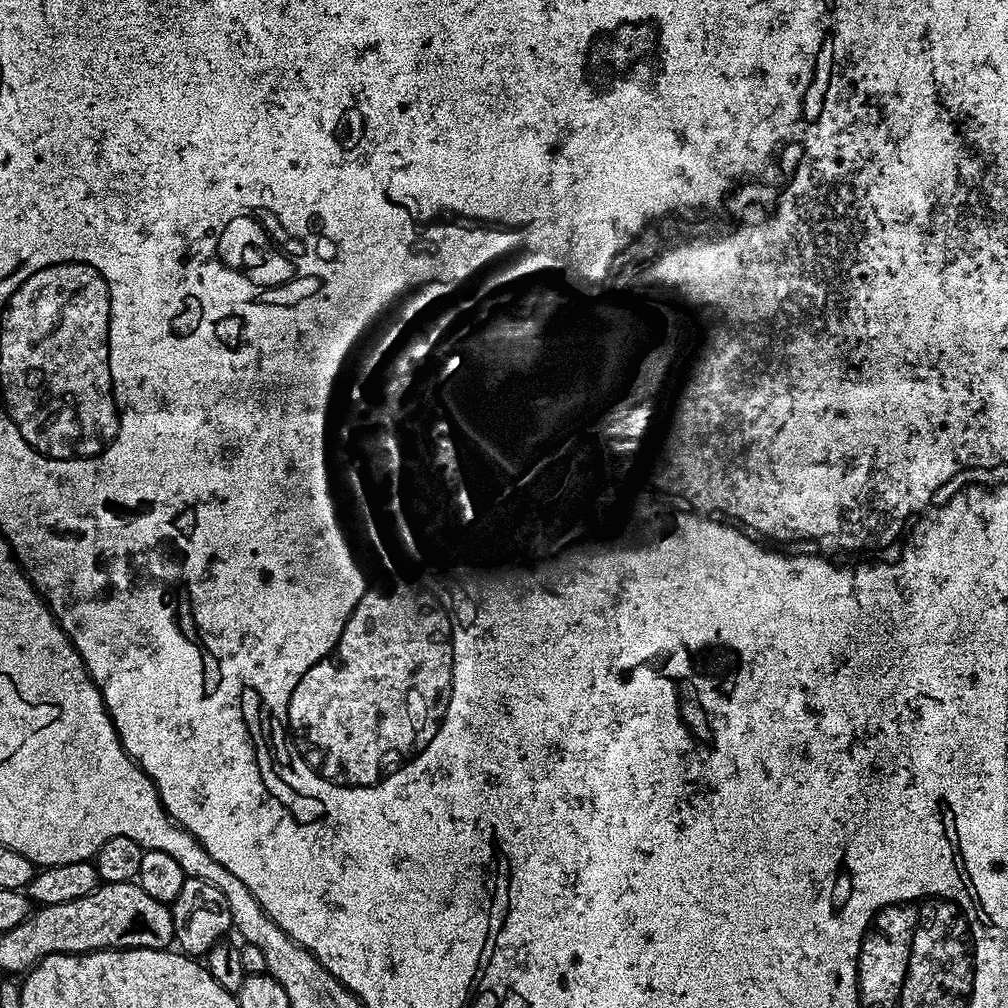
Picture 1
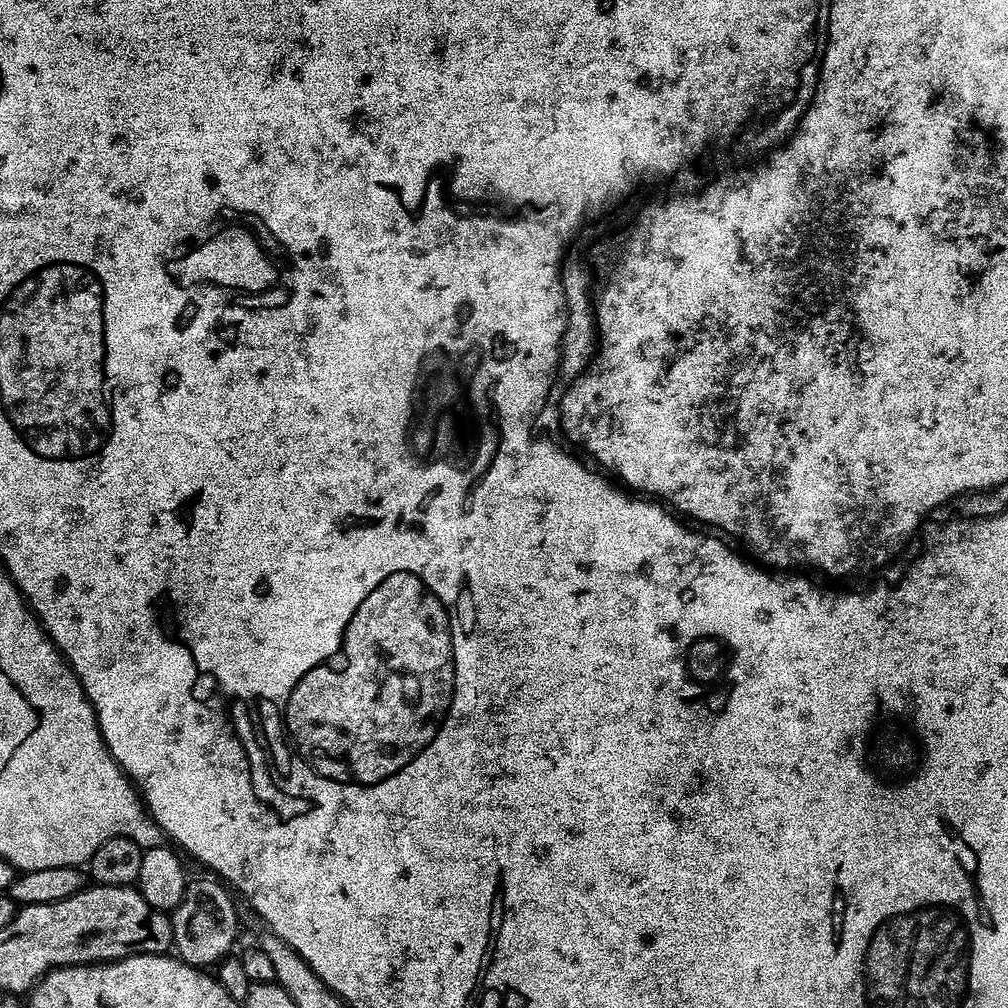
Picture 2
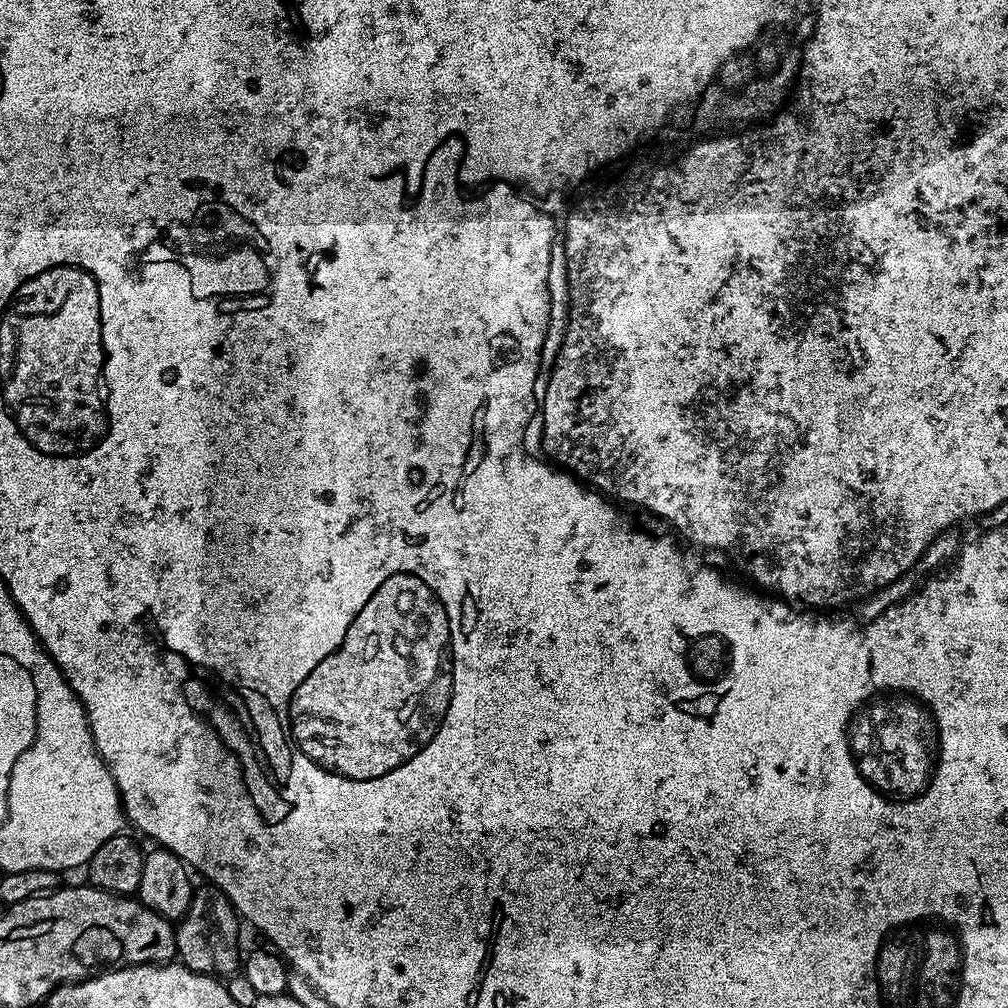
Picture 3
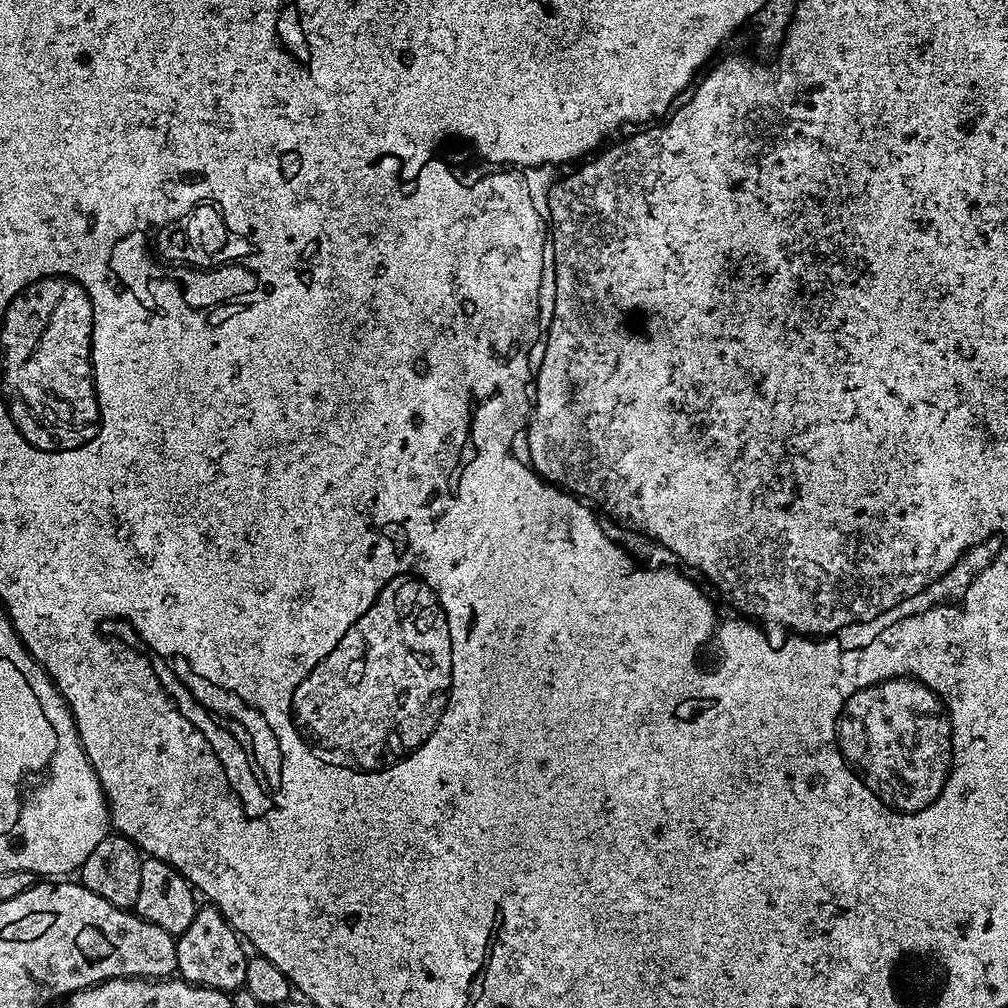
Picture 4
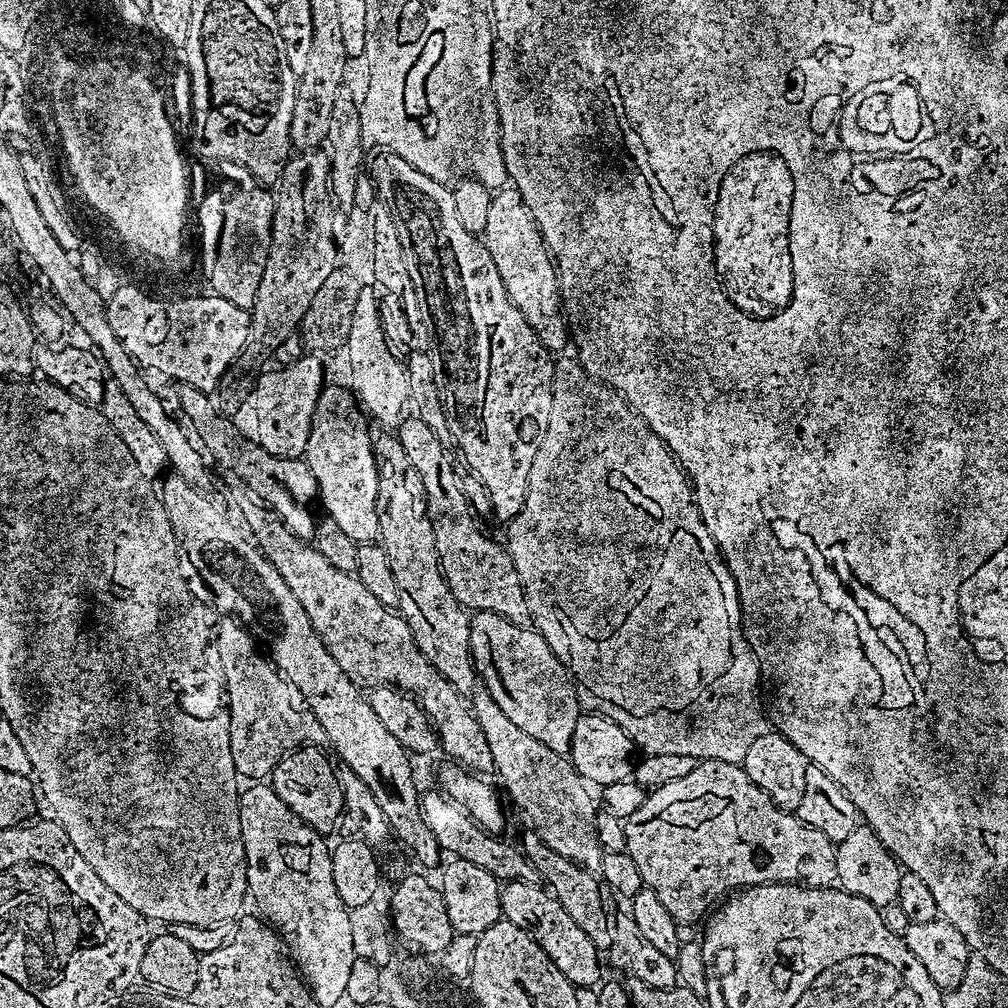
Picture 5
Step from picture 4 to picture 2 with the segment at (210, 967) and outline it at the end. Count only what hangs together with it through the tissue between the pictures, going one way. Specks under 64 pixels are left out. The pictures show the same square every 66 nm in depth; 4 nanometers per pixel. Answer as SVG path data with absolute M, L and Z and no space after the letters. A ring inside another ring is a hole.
M189 879L182 902L170 916L175 955L201 970L207 969L207 964L218 963L236 940L236 908L228 897L229 889L219 879L208 879L212 880Z

